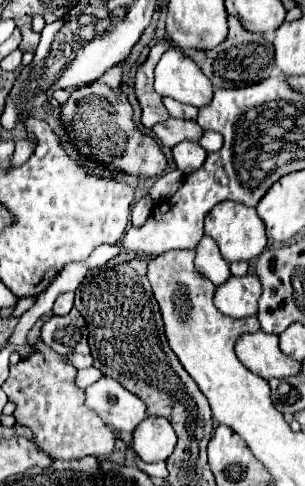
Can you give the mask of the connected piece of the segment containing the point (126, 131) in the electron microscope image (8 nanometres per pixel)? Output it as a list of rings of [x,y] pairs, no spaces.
[[[121,66],[113,68],[109,74],[101,76],[101,80],[81,86],[71,92],[67,104],[61,108],[61,118],[67,134],[77,144],[79,152],[91,156],[97,162],[103,162],[111,168],[125,170],[141,176],[159,176],[167,164],[159,142],[143,132],[131,122],[131,106],[127,96],[119,92],[121,84]]]

